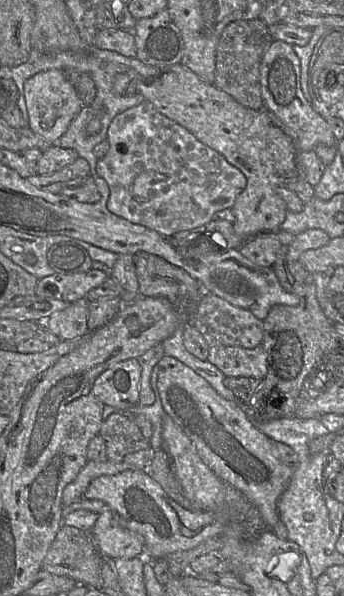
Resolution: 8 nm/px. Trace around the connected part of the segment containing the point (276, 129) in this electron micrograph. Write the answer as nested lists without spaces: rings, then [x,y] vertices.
[[[181,63],[162,68],[156,75],[138,78],[137,93],[150,102],[160,113],[190,131],[199,141],[220,153],[231,165],[239,169],[246,178],[246,186],[232,206],[233,228],[243,240],[263,232],[276,232],[283,223],[287,208],[276,193],[277,187],[299,180],[295,163],[297,155],[289,136],[289,130],[267,109],[253,110],[238,103],[233,97],[213,84],[201,80]]]

